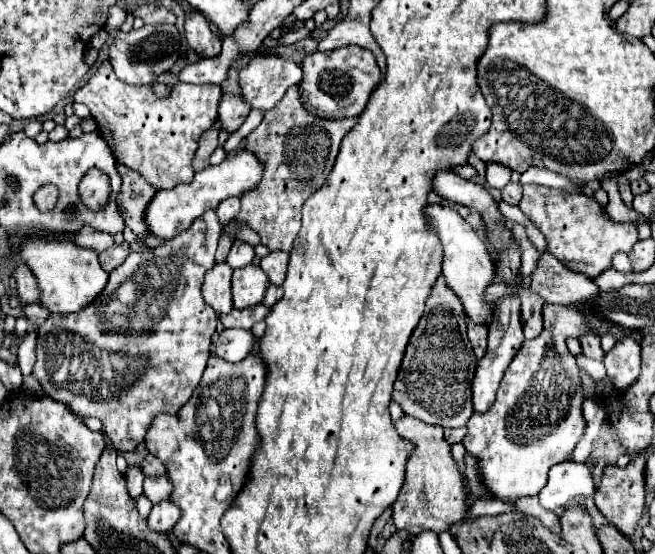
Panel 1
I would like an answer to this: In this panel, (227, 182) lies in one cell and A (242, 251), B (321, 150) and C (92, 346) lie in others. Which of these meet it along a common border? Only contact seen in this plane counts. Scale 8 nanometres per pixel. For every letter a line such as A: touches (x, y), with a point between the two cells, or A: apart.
A: apart
B: touches (262, 170)
C: touches (190, 224)

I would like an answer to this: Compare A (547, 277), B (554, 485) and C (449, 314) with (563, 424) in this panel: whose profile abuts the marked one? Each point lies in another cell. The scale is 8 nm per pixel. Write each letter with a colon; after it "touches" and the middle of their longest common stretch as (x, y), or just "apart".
A: touches (564, 305)
B: touches (548, 474)
C: touches (469, 417)

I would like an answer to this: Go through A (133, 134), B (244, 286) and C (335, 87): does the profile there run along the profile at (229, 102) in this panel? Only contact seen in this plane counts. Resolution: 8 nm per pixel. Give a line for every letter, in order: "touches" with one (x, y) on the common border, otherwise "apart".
A: touches (218, 104)
B: apart
C: apart

